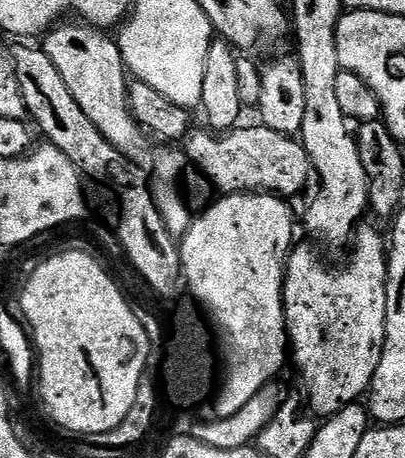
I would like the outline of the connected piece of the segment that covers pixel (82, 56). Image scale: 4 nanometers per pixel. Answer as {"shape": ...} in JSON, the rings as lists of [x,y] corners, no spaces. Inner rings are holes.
{"shape":[[[60,22],[55,25],[43,37],[42,47],[44,53],[50,58],[50,62],[54,62],[54,66],[58,66],[58,74],[62,74],[62,79],[66,81],[66,86],[70,89],[70,94],[74,94],[74,102],[78,102],[78,106],[82,106],[82,111],[86,113],[86,118],[90,118],[90,122],[94,122],[94,126],[98,126],[98,130],[115,146],[129,161],[145,160],[146,163],[152,164],[153,180],[150,180],[150,187],[156,202],[156,209],[160,211],[161,218],[164,219],[164,225],[168,227],[173,237],[183,237],[188,225],[192,222],[193,213],[188,212],[188,204],[184,201],[184,196],[180,193],[180,188],[176,185],[176,179],[184,172],[184,164],[186,168],[186,160],[183,155],[180,156],[175,152],[175,147],[160,146],[164,148],[152,149],[153,141],[150,139],[149,133],[141,128],[138,121],[132,117],[132,111],[128,108],[128,85],[130,83],[130,73],[124,66],[124,59],[120,53],[120,45],[115,39],[112,40],[107,31],[99,28],[93,28],[92,25],[83,22],[75,22],[76,24],[64,24],[68,22]]]}

